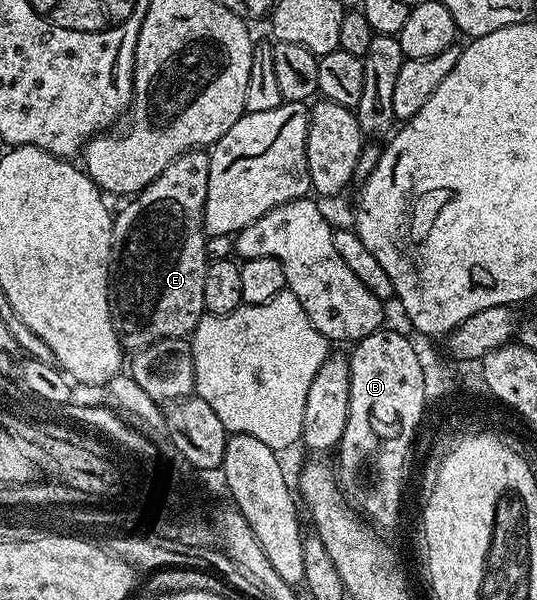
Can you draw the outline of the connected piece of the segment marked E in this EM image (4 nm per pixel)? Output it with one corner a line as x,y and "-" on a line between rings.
206,149
186,150
181,156
177,156
167,165
161,176
154,178
144,190
139,191
130,199
131,202
120,214
114,215
111,224
111,280
109,283
109,297
111,299
111,319
115,330
119,334
119,341
122,342
124,351
134,352
144,350
149,344
166,338
187,338
195,330
196,324
202,320
205,313
205,272
207,271
207,240
208,233
203,229
203,209
207,199
209,188
209,160
210,153

